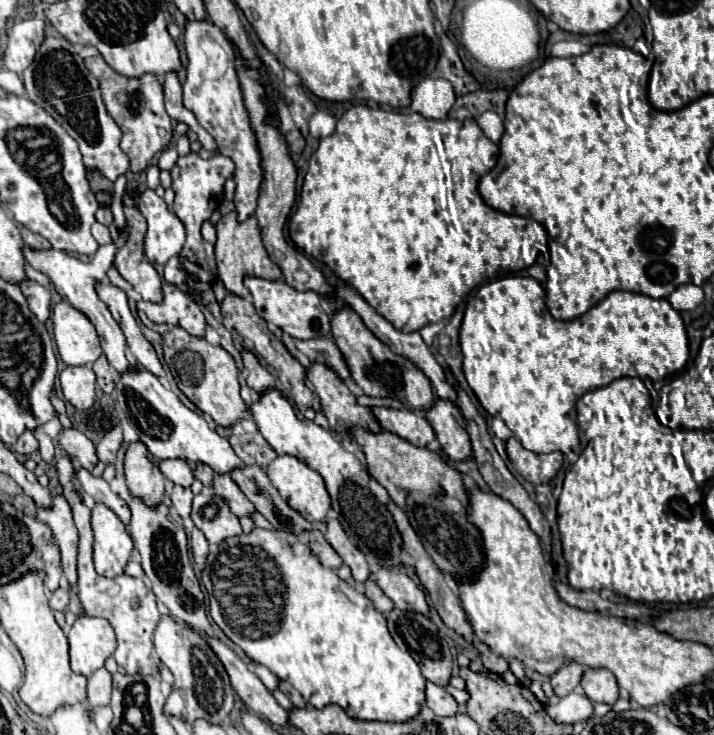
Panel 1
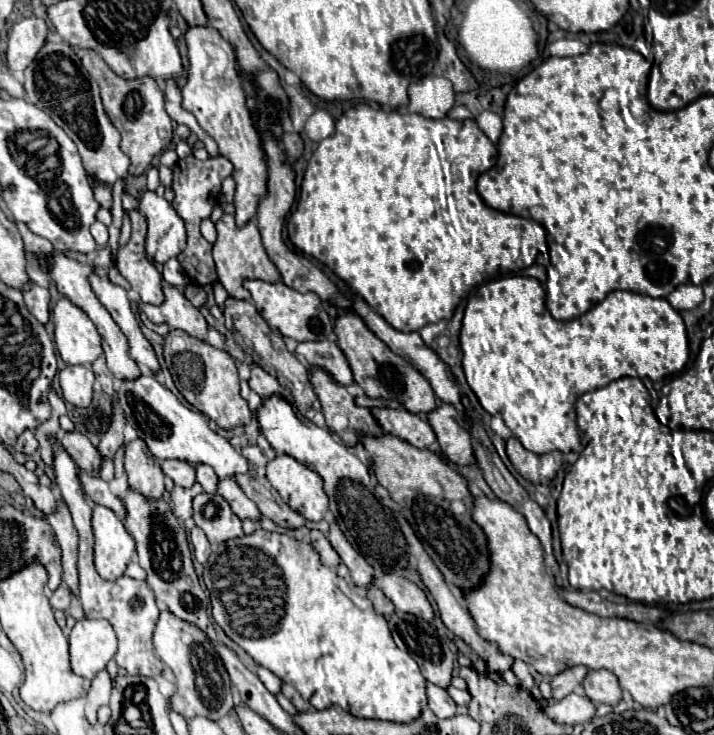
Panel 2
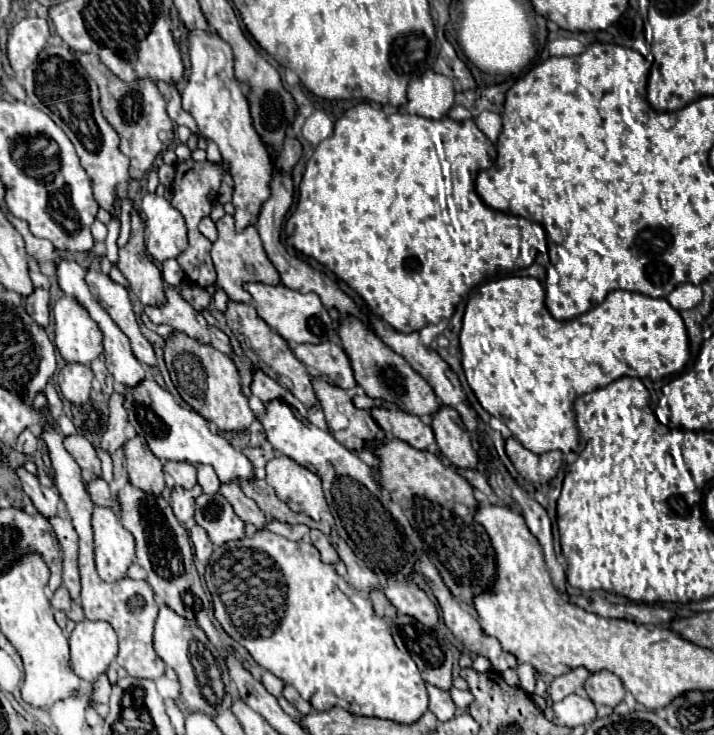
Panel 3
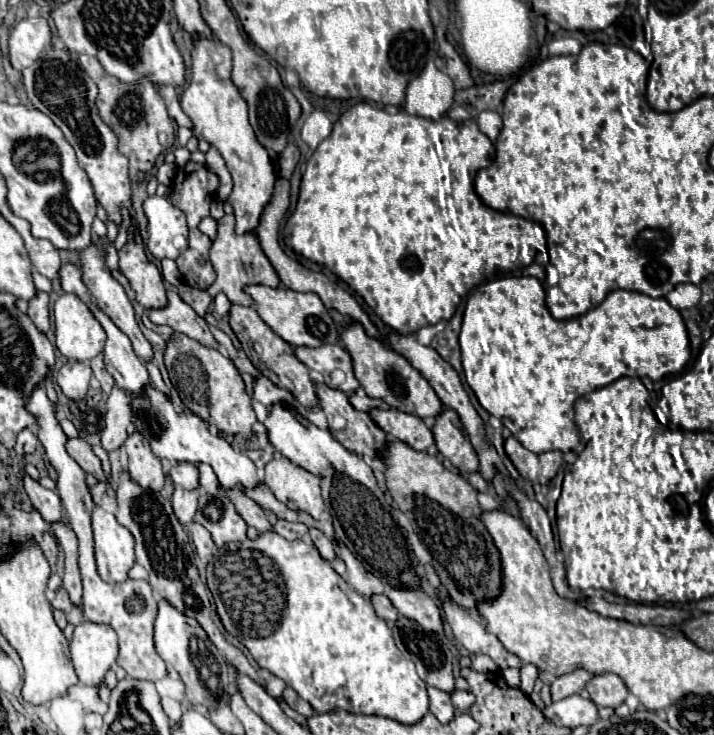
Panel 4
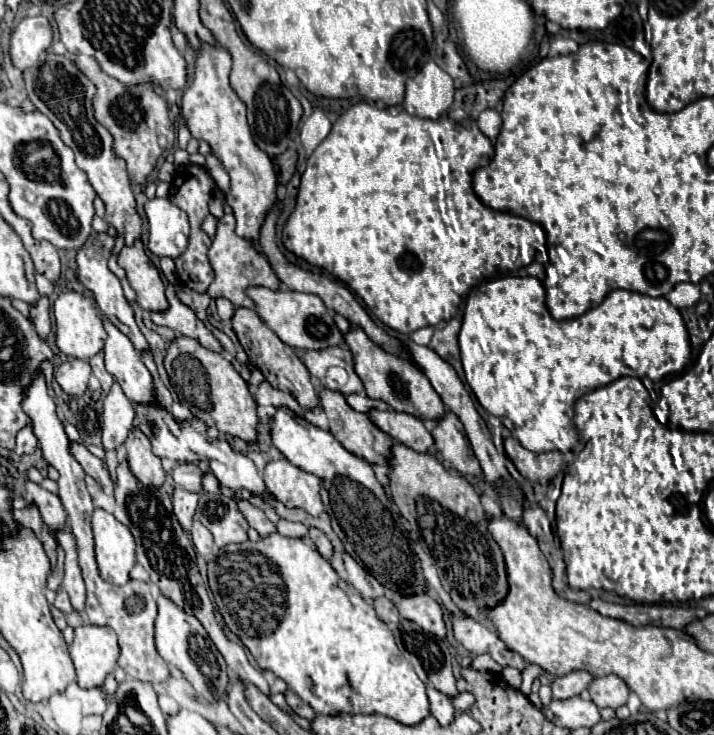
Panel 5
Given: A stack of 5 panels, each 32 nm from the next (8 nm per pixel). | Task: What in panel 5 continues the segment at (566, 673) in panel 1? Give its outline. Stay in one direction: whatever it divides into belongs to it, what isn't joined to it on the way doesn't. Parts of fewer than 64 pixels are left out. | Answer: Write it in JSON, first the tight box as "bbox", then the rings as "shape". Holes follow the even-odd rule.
{"bbox":[552,670,594,700],"shape":[[[574,670],[566,676],[556,678],[556,682],[552,684],[552,694],[554,700],[566,700],[572,696],[578,696],[580,692],[584,692],[588,688],[588,684],[594,680],[592,674],[588,674],[586,670]]]}

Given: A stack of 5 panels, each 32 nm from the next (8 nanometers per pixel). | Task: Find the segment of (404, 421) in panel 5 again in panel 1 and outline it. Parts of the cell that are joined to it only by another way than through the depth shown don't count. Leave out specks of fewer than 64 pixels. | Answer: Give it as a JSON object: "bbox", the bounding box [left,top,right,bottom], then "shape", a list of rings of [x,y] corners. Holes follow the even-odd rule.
{"bbox":[372,408,436,446],"shape":[[[372,408],[376,420],[380,422],[382,430],[388,430],[414,446],[426,446],[432,442],[436,436],[430,425],[428,429],[421,425],[425,417],[416,416],[412,410],[394,410],[394,408]]]}

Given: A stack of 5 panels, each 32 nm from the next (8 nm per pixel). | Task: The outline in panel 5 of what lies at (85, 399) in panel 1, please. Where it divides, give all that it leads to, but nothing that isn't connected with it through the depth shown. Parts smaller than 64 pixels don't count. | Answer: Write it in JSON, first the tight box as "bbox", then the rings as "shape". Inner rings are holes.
{"bbox":[54,358,90,396],"shape":[[[68,358],[66,362],[62,362],[58,366],[54,378],[66,394],[80,396],[88,386],[90,364],[86,360],[80,360],[80,358]]]}

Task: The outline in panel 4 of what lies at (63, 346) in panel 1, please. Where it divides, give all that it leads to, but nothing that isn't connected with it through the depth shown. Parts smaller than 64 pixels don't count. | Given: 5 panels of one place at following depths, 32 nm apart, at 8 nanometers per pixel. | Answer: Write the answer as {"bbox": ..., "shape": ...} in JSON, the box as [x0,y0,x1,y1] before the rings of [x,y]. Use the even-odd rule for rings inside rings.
{"bbox":[54,294,104,360],"shape":[[[62,294],[54,304],[56,346],[66,358],[92,360],[104,350],[104,328],[80,296]]]}

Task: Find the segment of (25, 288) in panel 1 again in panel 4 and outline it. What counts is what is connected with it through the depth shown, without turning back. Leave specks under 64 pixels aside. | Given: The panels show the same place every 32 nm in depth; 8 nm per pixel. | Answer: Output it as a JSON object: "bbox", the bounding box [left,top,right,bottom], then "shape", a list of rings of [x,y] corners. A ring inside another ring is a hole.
{"bbox":[28,292,50,332],"shape":[[[38,292],[38,296],[34,300],[30,300],[30,308],[28,308],[28,316],[32,318],[32,322],[36,324],[36,328],[40,332],[48,332],[50,328],[50,310],[48,310],[48,294],[46,292]]]}

